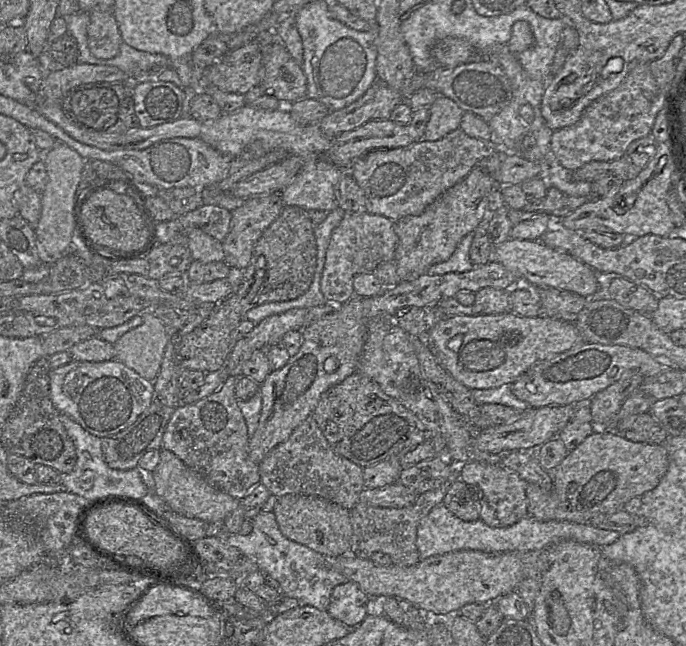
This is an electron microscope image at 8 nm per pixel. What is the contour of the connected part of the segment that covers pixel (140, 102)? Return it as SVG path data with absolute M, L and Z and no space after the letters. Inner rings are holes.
M171 82L135 84L133 100L140 127L151 128L181 118L184 97L184 89Z

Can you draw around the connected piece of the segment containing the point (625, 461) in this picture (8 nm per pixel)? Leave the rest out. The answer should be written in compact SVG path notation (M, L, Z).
M596 428L550 472L553 481L550 490L528 483L528 515L540 521L589 523L597 515L619 511L632 498L654 489L668 466L666 445L631 442L613 430Z

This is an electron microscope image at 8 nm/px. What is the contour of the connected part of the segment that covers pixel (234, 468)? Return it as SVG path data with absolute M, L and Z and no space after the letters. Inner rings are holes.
M231 374L219 390L193 404L180 403L174 409L166 426L161 445L161 449L175 454L186 466L204 477L216 490L237 500L242 500L252 488L260 483L259 465L249 458L247 426L235 395L235 386L240 375Z

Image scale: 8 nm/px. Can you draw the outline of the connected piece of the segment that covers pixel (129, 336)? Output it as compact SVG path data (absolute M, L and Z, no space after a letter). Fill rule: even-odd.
M152 313L143 315L143 324L125 333L114 347L114 360L135 371L147 381L154 381L167 346L167 328Z

